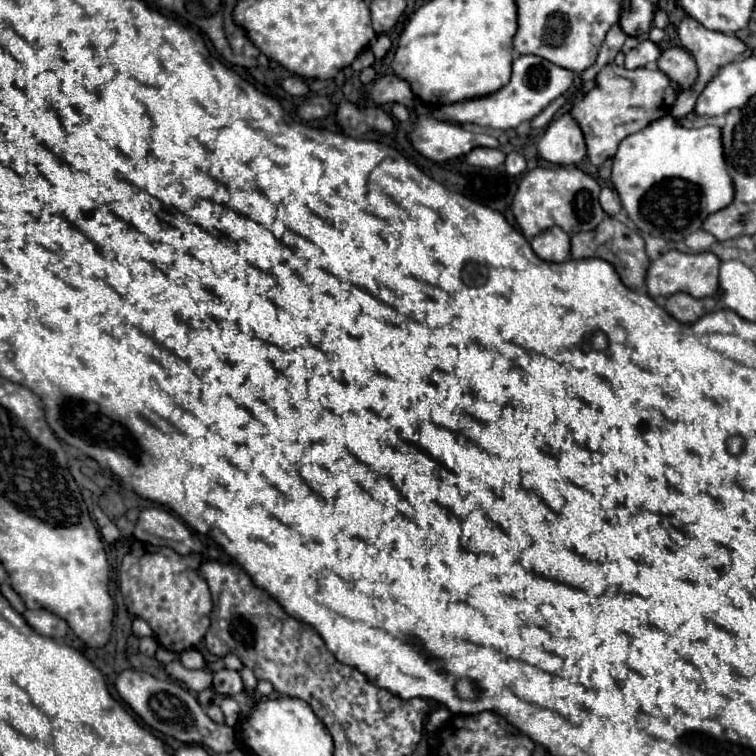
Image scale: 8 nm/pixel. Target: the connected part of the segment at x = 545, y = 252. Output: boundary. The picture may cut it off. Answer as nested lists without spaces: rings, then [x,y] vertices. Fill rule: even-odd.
[[[549,227],[531,241],[533,251],[545,261],[565,261],[569,257],[569,235],[561,227]]]

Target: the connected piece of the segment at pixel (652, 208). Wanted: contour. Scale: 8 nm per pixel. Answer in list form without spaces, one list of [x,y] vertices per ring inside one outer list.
[[[671,115],[621,141],[613,159],[611,183],[635,227],[641,233],[669,241],[681,241],[701,229],[703,221],[711,213],[725,209],[735,195],[721,151],[721,127],[685,129]]]

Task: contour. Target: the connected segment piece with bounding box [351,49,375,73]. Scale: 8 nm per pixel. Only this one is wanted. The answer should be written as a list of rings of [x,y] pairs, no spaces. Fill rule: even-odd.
[[[367,49],[367,51],[363,51],[363,53],[351,63],[351,69],[353,69],[355,73],[359,73],[359,71],[363,71],[365,67],[371,67],[373,61],[375,61],[375,57],[373,57],[373,53]]]

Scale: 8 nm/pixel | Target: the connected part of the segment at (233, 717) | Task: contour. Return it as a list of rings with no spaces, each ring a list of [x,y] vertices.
[[[223,697],[221,699],[221,709],[225,713],[225,723],[235,729],[241,721],[241,707],[237,701],[233,697]]]

